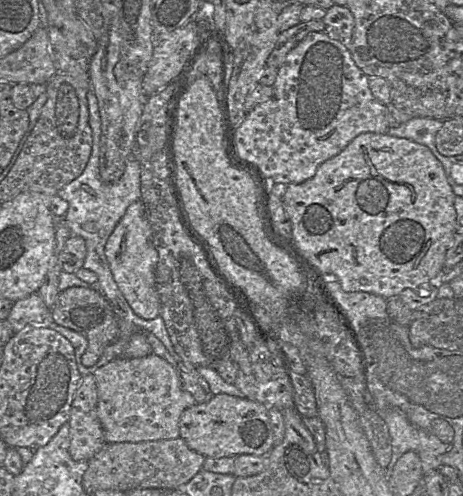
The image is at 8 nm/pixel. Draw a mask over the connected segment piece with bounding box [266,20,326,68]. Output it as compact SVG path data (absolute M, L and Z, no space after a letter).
M310 20L280 32L275 47L266 60L266 66L279 68L287 54L310 32L322 32L325 27L322 20Z

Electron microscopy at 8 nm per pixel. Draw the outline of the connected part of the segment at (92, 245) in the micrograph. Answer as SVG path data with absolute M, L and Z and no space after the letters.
M91 84L87 94L87 103L89 110L89 125L92 129L93 137L92 151L88 163L81 175L66 184L57 192L57 195L69 204L68 211L63 218L64 224L70 228L72 235L82 237L85 240L87 255L83 268L91 270L98 275L97 290L100 291L110 303L113 312L118 319L134 324L141 332L149 332L155 335L164 344L174 359L180 360L174 351L164 320L160 316L152 320L145 320L134 313L119 290L105 256L105 244L109 236L124 216L127 208L141 198L141 165L136 159L130 159L126 164L123 175L116 183L105 183L102 181L99 172L101 116L98 100L91 90Z

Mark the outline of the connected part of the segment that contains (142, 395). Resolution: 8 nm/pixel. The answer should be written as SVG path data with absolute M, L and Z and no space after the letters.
M155 354L142 358L116 358L93 375L98 396L97 416L106 443L176 439L182 413L195 404L193 396L181 388L173 366Z

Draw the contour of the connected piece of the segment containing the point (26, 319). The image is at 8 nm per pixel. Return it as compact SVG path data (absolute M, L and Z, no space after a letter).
M38 293L14 302L7 321L14 334L28 327L45 327L46 322L53 322L51 310Z

